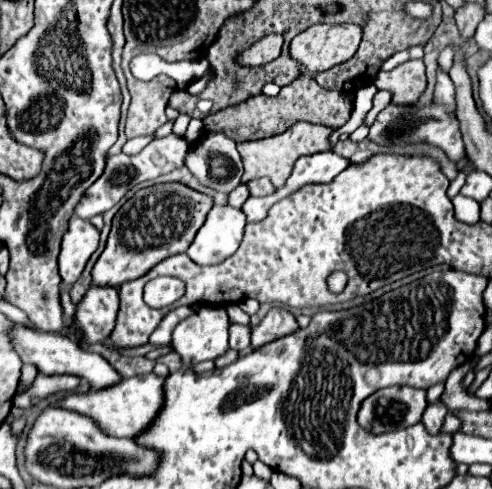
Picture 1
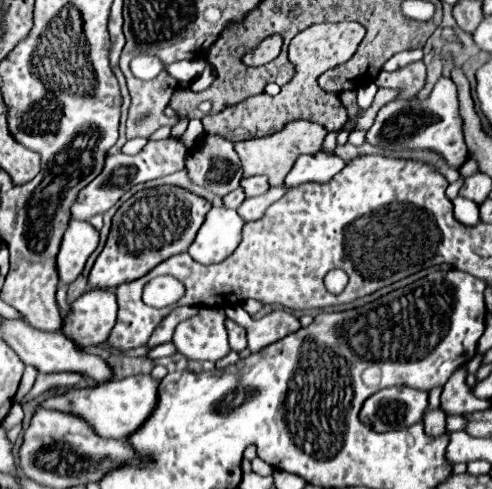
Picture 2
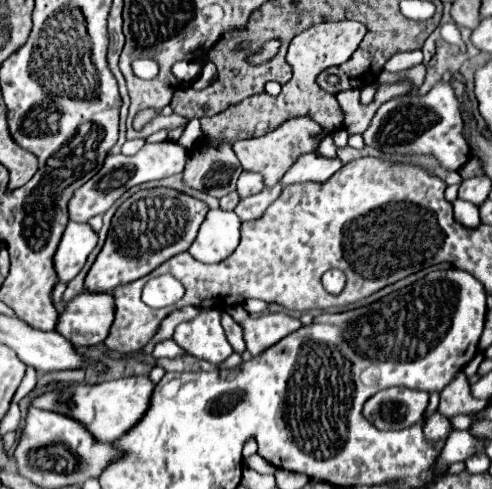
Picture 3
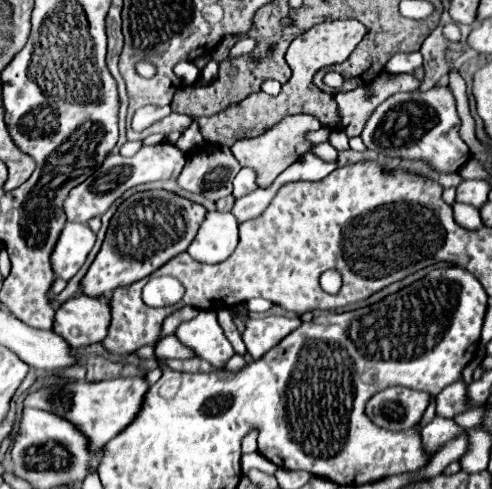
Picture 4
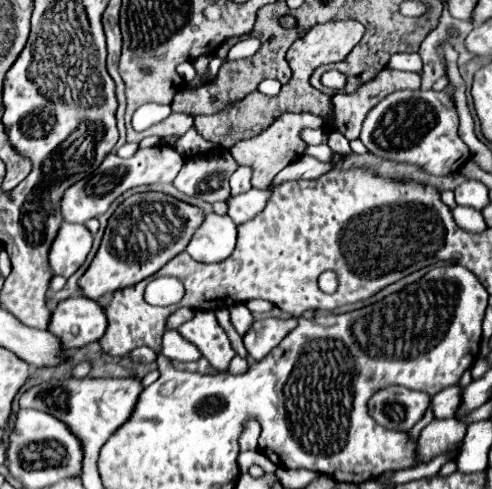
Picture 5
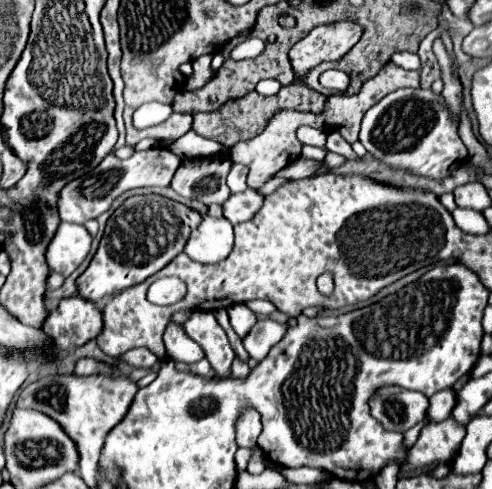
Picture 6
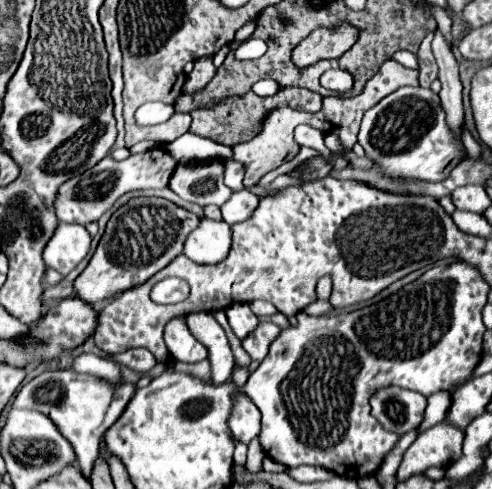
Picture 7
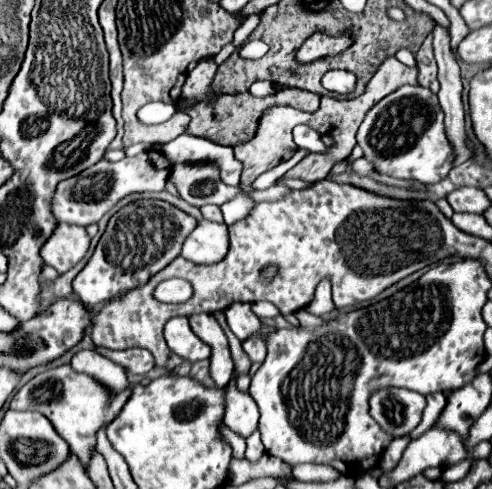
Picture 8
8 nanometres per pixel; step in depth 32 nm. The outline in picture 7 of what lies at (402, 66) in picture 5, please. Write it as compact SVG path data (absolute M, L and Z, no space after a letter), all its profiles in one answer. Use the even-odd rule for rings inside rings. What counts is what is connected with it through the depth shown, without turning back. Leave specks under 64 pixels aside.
M400 50L400 52L396 52L392 58L394 58L396 62L400 62L402 66L406 66L406 68L418 68L416 56L414 56L412 52L408 52L408 50Z

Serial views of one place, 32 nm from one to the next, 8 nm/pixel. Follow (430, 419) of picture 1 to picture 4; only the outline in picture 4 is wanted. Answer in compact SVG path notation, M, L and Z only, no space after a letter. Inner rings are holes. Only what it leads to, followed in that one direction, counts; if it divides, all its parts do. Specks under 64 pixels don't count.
M436 416L428 426L422 428L422 440L424 440L424 450L426 452L438 452L442 450L450 440L460 436L464 428L460 428L454 420L446 420Z

